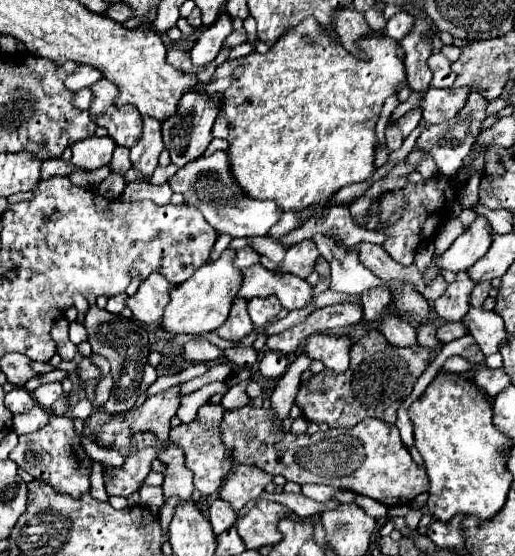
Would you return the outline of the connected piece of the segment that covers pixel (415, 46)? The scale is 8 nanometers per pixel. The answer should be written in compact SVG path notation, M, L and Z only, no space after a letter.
M425 18L415 20L415 28L409 36L401 40L401 46L405 50L405 68L407 68L407 82L413 88L413 92L427 92L431 70L427 66L427 58L431 56L431 40L423 38L423 34L431 26Z

